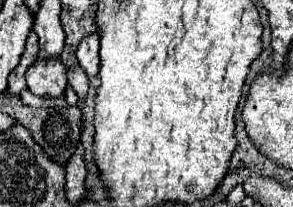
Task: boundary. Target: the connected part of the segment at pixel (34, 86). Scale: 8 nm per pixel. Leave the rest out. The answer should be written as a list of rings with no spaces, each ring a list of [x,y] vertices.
[[[53,58],[51,62],[35,62],[25,72],[27,88],[35,96],[61,96],[67,86],[67,72],[59,58]]]

